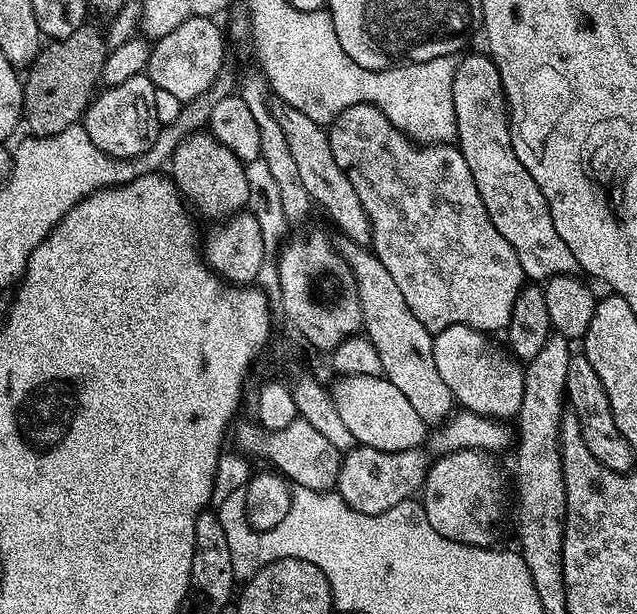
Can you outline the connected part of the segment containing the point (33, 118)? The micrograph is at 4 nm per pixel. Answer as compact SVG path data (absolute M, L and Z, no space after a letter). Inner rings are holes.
M86 22L74 30L70 38L45 43L39 55L29 64L23 79L22 120L31 135L46 137L58 134L81 123L88 111L88 105L101 83L102 66L109 54L104 41L105 29L92 23Z

